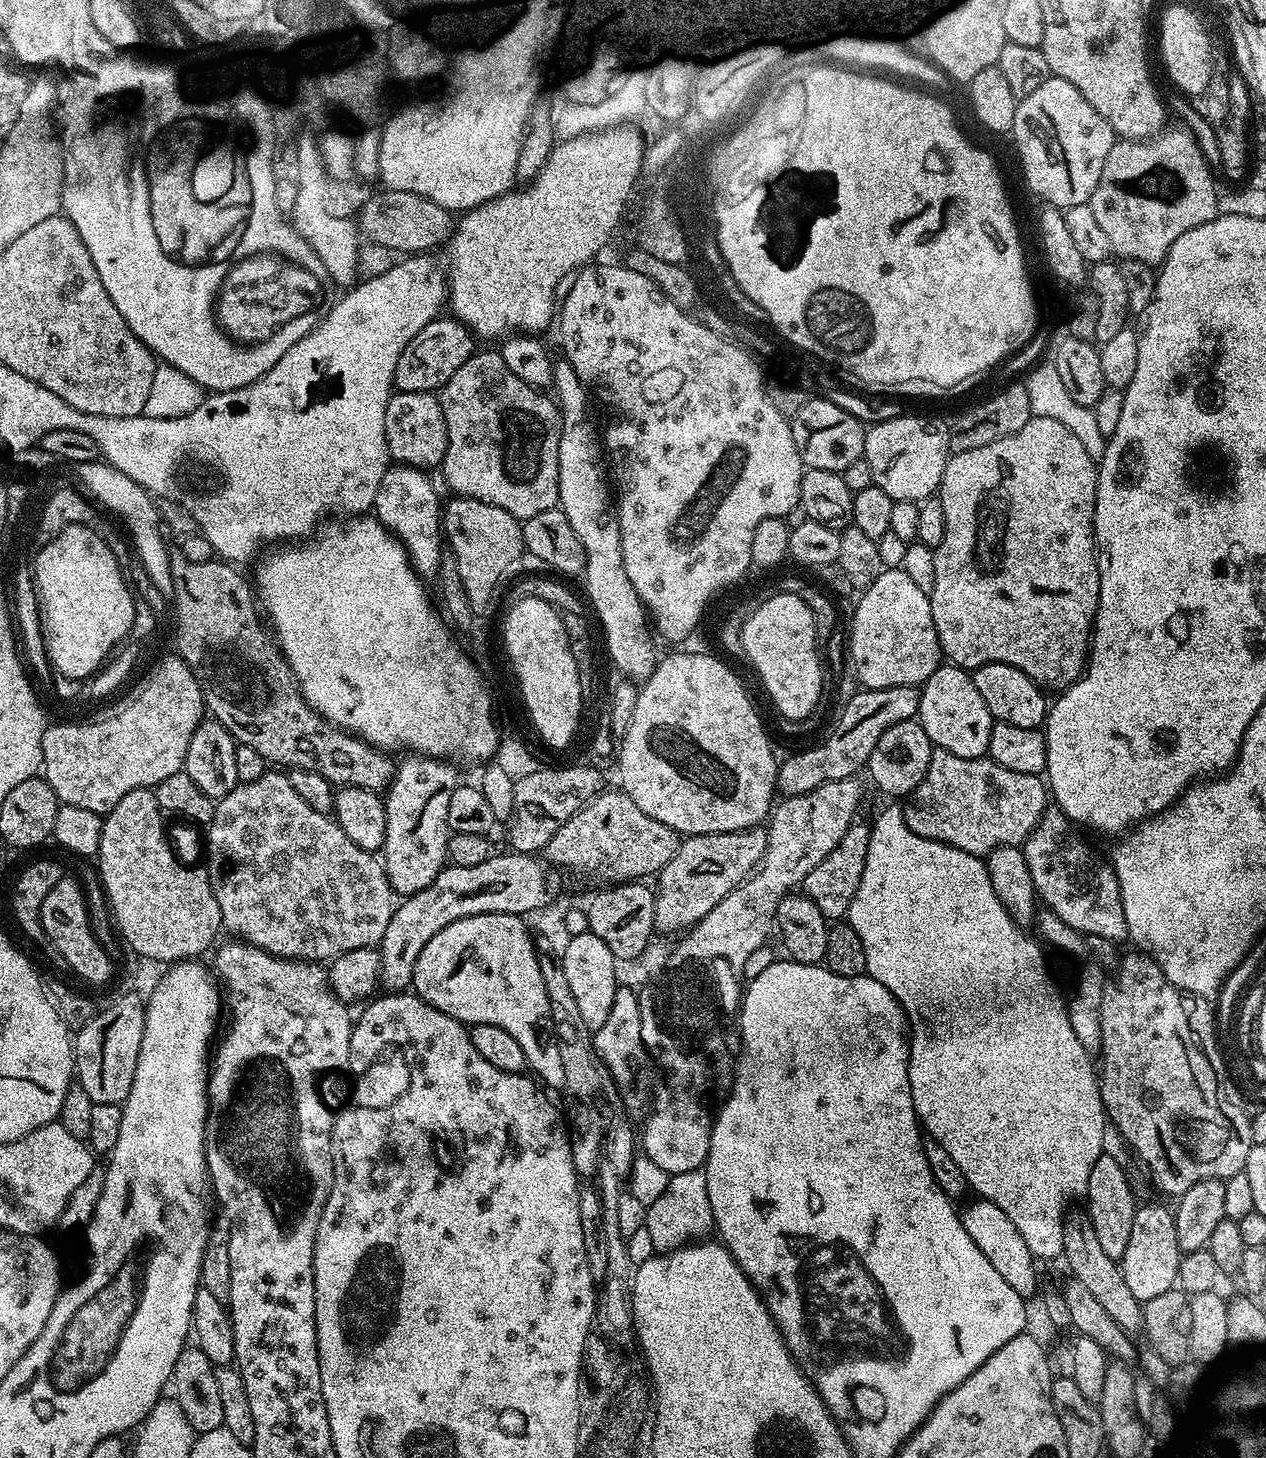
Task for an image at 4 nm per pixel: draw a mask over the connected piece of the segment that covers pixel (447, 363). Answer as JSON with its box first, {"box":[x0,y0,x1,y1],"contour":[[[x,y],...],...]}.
{"box":[394,318,474,393],"contour":[[[437,318],[430,321],[402,350],[402,358],[398,358],[398,366],[394,370],[394,384],[401,392],[435,393],[443,388],[446,382],[474,354],[473,337],[455,319]]]}

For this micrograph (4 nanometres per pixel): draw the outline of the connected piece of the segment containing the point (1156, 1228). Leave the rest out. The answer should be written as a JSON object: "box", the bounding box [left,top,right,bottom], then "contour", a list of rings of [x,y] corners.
{"box":[1118,1203,1181,1302],"contour":[[[1141,1203],[1134,1214],[1134,1226],[1130,1230],[1126,1256],[1118,1261],[1122,1278],[1126,1278],[1134,1298],[1143,1302],[1156,1297],[1157,1294],[1166,1294],[1166,1290],[1177,1287],[1181,1255],[1173,1209],[1169,1205],[1167,1208],[1164,1204]]]}

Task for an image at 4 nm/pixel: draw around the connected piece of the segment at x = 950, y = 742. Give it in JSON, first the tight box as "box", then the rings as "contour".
{"box":[918,662,994,760],"contour":[[[951,662],[941,663],[920,688],[918,719],[935,747],[971,760],[979,760],[987,753],[994,721],[986,702],[982,702],[982,694],[978,694],[978,686],[974,686],[969,669],[957,668]]]}

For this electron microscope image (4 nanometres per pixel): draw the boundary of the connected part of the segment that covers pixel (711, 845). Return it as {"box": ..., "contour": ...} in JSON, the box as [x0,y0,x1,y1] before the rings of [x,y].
{"box":[654,826,767,932],"contour":[[[758,826],[746,831],[683,837],[678,854],[666,862],[654,880],[655,931],[676,932],[679,928],[691,929],[699,924],[702,917],[710,914],[710,910],[714,910],[714,906],[726,898],[726,894],[734,891],[763,863],[767,849],[767,831]]]}

